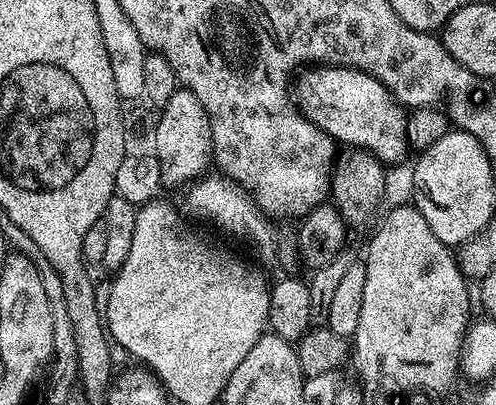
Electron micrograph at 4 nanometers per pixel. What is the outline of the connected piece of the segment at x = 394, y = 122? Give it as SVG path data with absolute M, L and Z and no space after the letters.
M346 66L311 68L305 73L300 75L301 83L298 86L296 83L295 86L296 97L297 94L301 97L299 110L322 135L332 138L334 143L346 142L344 144L346 147L365 150L367 153L373 154L382 164L401 162L405 158L405 153L410 153L411 147L407 140L406 107L397 101L397 97L382 82L375 80L375 76L364 74L362 70L352 70Z

